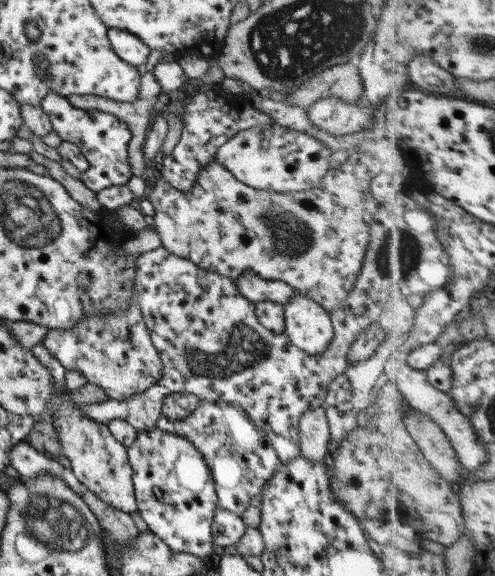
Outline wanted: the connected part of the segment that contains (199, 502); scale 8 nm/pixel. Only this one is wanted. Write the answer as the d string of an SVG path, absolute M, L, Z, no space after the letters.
M157 427L139 431L127 449L128 461L132 466L132 481L136 496L137 511L167 547L174 552L190 552L201 559L213 553L212 520L218 503L215 481L202 453L183 437L170 434Z

